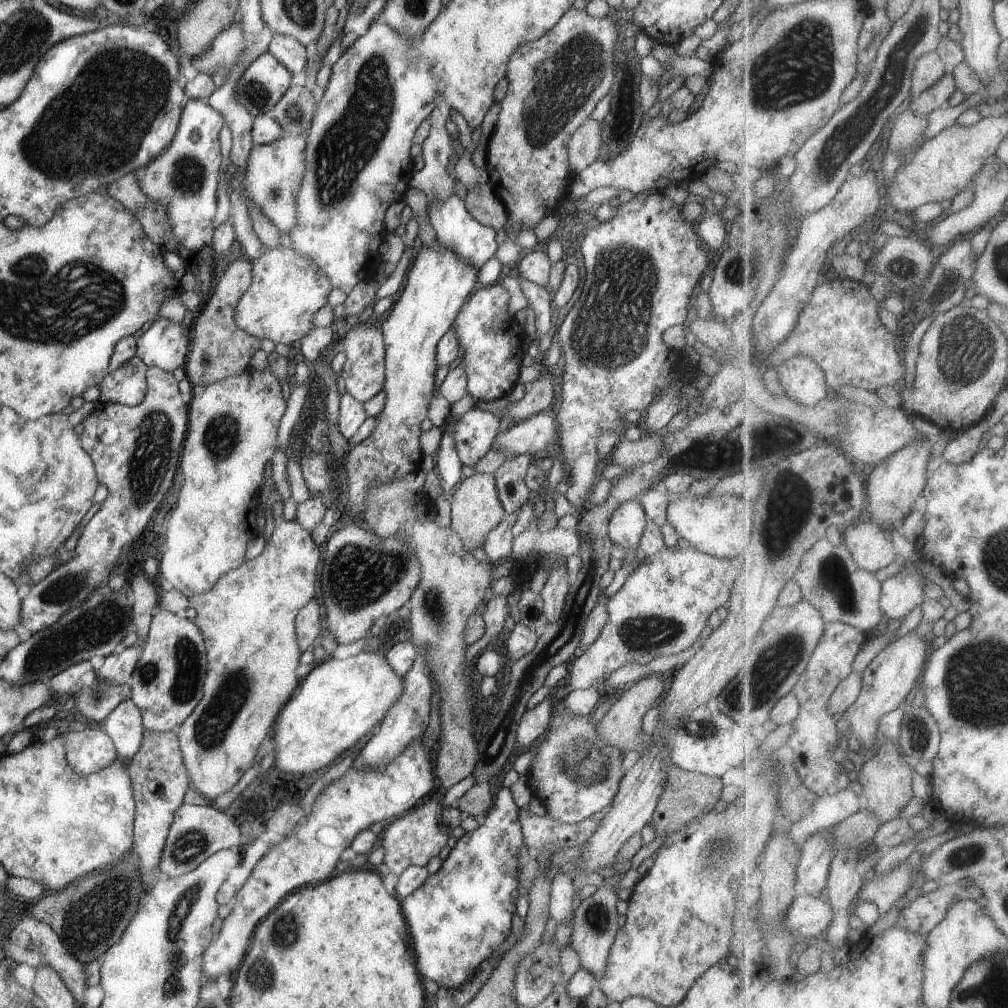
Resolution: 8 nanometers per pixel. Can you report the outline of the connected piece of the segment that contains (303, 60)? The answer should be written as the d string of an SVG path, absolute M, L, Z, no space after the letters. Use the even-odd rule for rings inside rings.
M274 34L267 53L274 56L292 75L304 72L309 65L305 47L291 37Z

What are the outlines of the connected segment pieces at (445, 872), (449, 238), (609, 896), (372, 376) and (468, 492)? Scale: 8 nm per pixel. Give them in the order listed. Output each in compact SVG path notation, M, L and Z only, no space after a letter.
M508 788L496 794L491 810L481 819L481 825L456 842L441 868L429 875L425 882L401 901L403 918L416 954L416 967L421 979L429 979L439 988L456 992L467 982L471 973L486 961L511 932L512 917L516 913L518 892L518 848L522 846L519 808Z
M455 193L445 200L432 201L428 205L430 223L437 235L437 241L452 249L455 255L480 270L498 251L497 232L479 224L466 209L464 200Z
M613 887L598 888L598 891L592 896L583 900L581 906L575 911L574 922L572 922L572 937L570 945L577 950L581 961L581 966L587 968L596 977L602 977L606 969L606 962L618 933L618 917L616 904L618 896Z
M360 322L344 334L342 351L345 362L340 375L346 381L346 391L364 404L383 392L385 382L385 343L383 333L372 322Z
M476 473L470 478L463 478L456 489L450 493L451 526L450 530L460 538L464 548L471 551L482 548L486 536L504 520L505 511L500 503L495 477L492 473Z

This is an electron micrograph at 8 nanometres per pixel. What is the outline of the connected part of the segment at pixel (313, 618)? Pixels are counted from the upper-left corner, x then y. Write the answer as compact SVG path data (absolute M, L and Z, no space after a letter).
M312 598L312 600L298 612L295 620L295 632L298 647L302 653L310 650L314 640L325 630L321 619L320 606L318 606L315 598Z

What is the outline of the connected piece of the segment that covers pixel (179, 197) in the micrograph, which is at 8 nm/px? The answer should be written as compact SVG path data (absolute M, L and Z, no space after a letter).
M190 99L185 102L179 126L172 143L162 155L136 172L140 187L149 200L166 206L172 235L178 242L187 272L194 275L206 254L211 254L214 215L218 206L218 190L222 171L219 142L223 117L207 102Z

